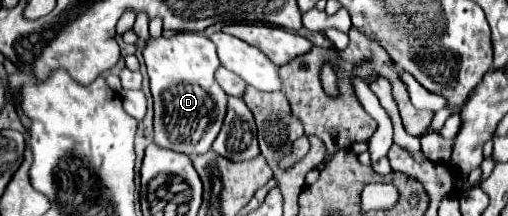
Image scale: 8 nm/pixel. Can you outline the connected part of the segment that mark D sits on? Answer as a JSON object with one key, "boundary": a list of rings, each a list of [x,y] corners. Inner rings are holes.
{"boundary":[[[180,32],[168,40],[150,38],[144,48],[144,60],[148,66],[156,112],[154,142],[160,148],[168,148],[182,154],[208,152],[222,128],[228,98],[214,78],[216,70],[220,68],[214,42],[202,34],[192,32]]]}

